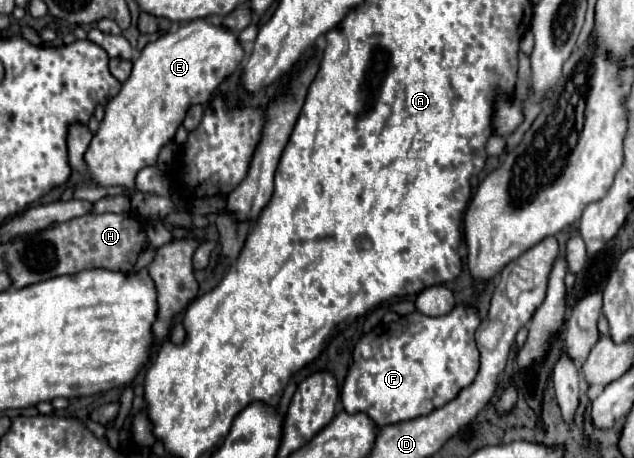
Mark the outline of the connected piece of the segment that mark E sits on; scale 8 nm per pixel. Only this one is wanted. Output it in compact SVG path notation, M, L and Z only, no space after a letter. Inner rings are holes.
M195 19L183 23L177 31L161 35L157 41L151 41L141 51L139 59L133 61L133 71L129 79L121 85L119 93L113 95L105 105L105 117L99 123L97 133L93 135L87 151L85 151L85 165L89 183L99 187L133 187L135 175L139 169L155 165L161 147L175 137L177 127L183 123L187 107L193 103L207 103L213 91L229 77L235 67L243 61L245 53L237 41L237 35L227 31L219 25L209 25L205 19Z

